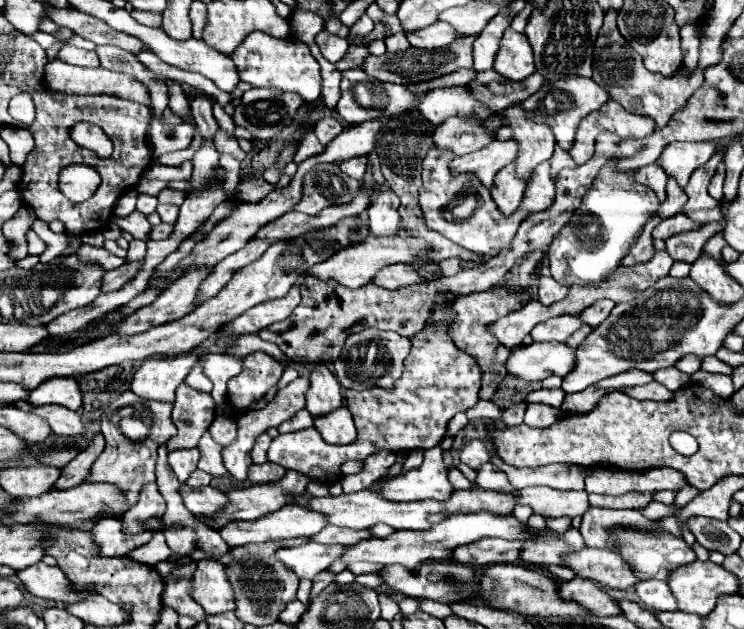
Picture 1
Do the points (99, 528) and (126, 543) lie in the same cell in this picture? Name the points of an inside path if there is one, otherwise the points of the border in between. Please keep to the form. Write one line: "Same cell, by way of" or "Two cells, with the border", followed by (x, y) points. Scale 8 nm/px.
Same cell, by way of (113, 538)

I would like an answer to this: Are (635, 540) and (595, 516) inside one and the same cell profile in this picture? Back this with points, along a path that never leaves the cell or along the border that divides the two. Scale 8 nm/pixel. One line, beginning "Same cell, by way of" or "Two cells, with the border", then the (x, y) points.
Two cells, with the border (615, 550), (620, 548), (620, 543), (614, 541), (611, 535), (611, 531), (615, 526), (637, 526), (638, 529), (647, 528), (647, 530), (652, 530)

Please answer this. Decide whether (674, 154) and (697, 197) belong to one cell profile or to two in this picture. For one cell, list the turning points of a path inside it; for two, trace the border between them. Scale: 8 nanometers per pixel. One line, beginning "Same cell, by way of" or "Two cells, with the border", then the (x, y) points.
Two cells, with the border (684, 190), (689, 183), (692, 173), (698, 167), (707, 163), (719, 148)

